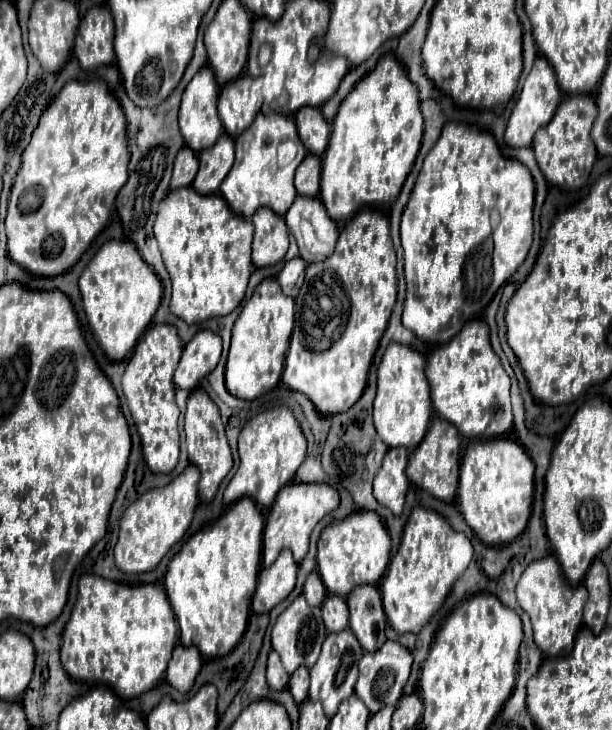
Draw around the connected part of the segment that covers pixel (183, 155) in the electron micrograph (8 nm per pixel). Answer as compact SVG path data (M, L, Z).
M185 146L177 154L177 158L175 158L175 168L173 168L173 178L171 178L171 190L191 186L197 170L199 170L197 154Z

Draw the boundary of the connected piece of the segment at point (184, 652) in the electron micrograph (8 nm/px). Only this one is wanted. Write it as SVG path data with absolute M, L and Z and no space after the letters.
M175 646L173 658L167 668L167 682L179 692L189 692L201 670L201 654L195 646Z

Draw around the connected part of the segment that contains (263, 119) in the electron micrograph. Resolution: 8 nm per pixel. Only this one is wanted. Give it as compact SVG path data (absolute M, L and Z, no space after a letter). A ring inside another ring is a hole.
M259 114L255 122L235 140L235 164L221 184L221 194L227 200L229 208L243 218L253 216L255 210L261 206L269 206L273 212L283 216L297 198L297 190L293 186L293 174L301 164L301 160L305 158L305 154L307 150L297 134L293 118L283 114L269 114L269 116ZM287 142L295 144L295 154L289 160L289 166L281 164L279 158L279 148L281 144Z

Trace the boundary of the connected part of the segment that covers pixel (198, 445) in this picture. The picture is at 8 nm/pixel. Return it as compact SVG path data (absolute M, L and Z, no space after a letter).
M193 390L187 400L187 412L185 412L185 436L187 436L187 452L189 452L189 462L199 468L201 478L199 478L199 498L203 502L211 502L219 490L219 484L223 478L229 474L233 466L233 456L231 448L225 436L225 426L221 422L221 414L217 404L209 398L207 392L203 390Z

